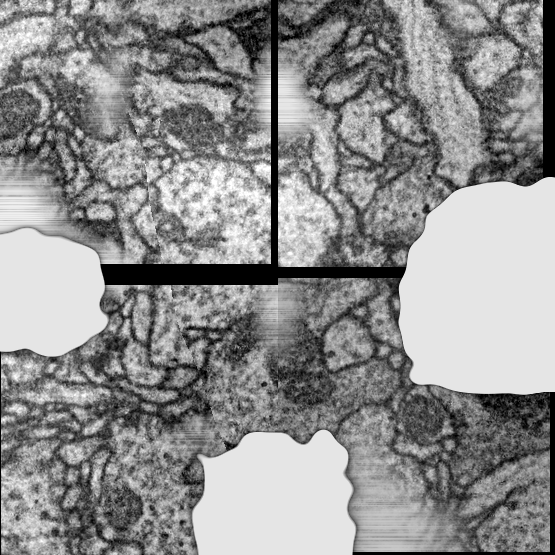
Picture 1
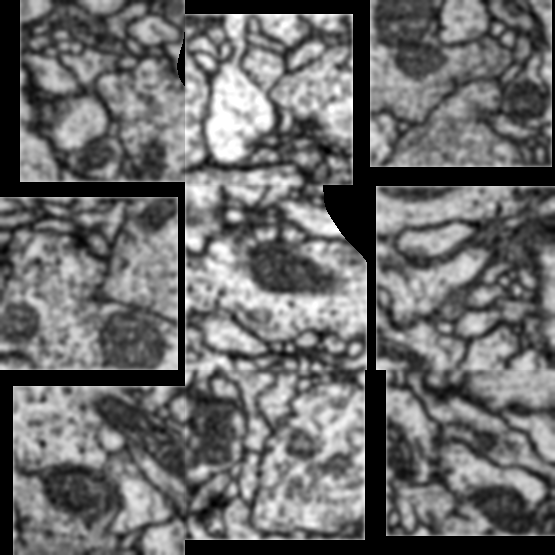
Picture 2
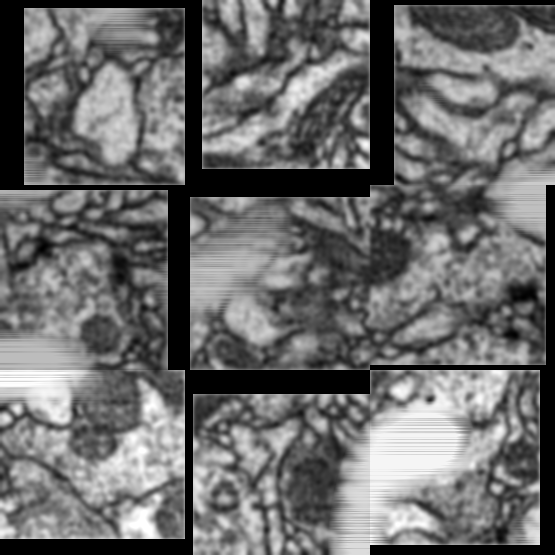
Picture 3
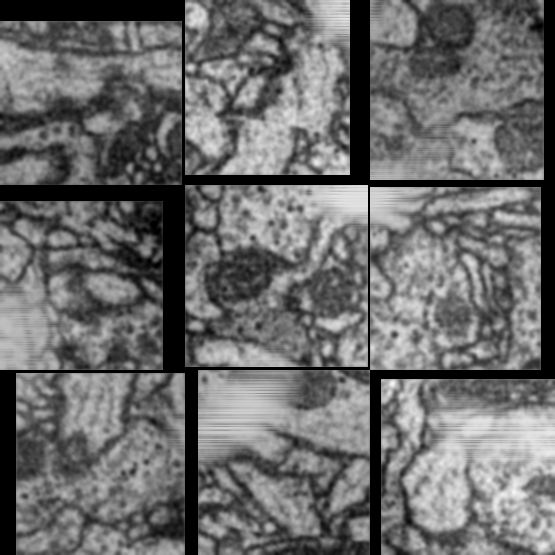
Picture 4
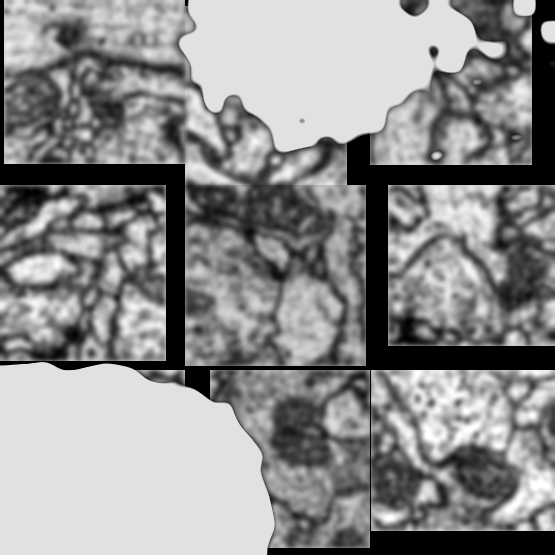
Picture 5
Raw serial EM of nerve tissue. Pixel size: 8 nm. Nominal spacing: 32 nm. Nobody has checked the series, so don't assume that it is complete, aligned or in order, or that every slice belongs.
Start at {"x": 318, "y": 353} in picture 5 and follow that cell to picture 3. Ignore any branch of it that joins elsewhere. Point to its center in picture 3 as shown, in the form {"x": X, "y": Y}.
{"x": 105, "y": 113}

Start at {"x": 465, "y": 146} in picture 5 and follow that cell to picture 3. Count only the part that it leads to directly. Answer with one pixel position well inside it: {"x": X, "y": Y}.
{"x": 260, "y": 318}

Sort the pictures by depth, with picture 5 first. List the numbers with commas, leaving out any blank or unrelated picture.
5, 4, 1, 2, 3

